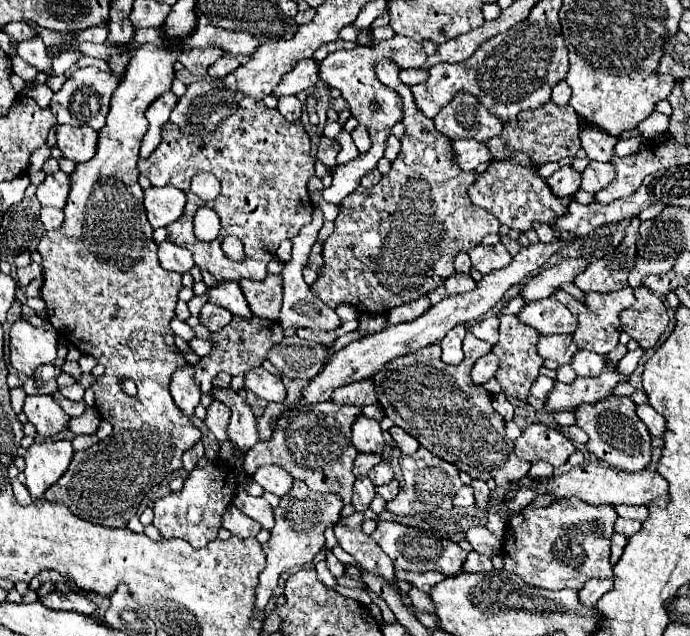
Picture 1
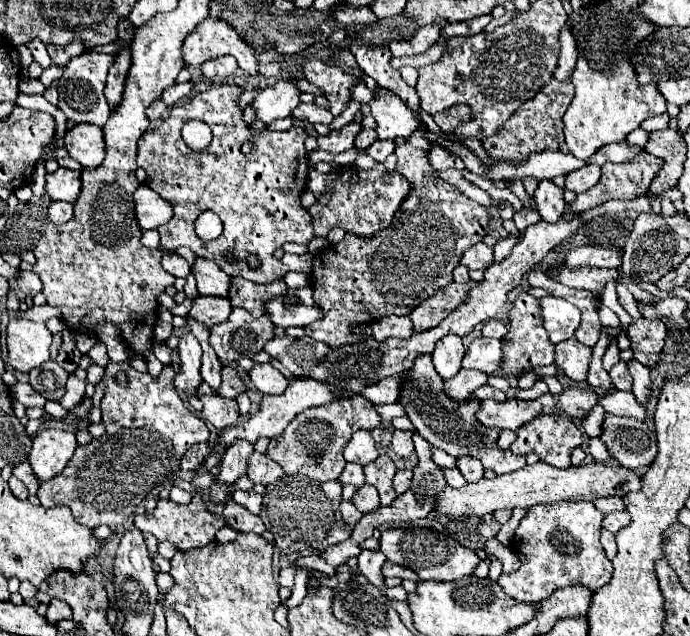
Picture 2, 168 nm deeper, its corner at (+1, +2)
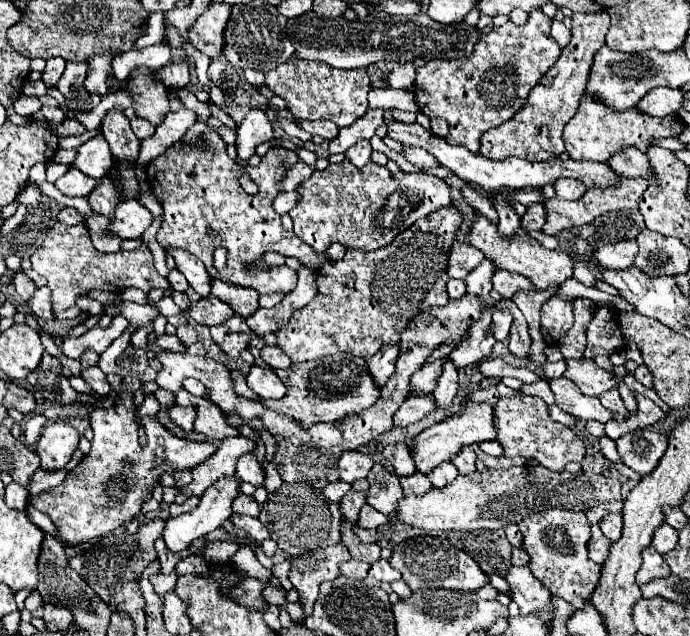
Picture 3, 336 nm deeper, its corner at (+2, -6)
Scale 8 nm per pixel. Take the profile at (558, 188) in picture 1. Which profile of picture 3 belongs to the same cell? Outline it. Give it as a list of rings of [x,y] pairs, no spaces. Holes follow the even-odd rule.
[[[537,202],[537,204],[531,204],[527,208],[527,212],[519,218],[521,222],[521,228],[525,232],[533,232],[533,230],[541,230],[543,224],[545,224],[545,210],[543,210],[543,204]]]

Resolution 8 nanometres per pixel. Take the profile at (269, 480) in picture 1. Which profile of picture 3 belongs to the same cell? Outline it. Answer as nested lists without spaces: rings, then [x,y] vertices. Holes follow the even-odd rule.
[[[245,454],[237,460],[237,474],[235,474],[241,482],[251,482],[255,486],[263,486],[265,478],[263,478],[263,470],[257,464],[255,454]]]

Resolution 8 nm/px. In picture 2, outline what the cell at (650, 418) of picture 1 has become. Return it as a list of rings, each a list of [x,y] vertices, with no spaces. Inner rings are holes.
[[[612,392],[606,394],[602,398],[602,406],[606,412],[616,414],[616,416],[630,416],[636,420],[644,420],[646,418],[646,408],[636,400],[636,396],[632,392]]]

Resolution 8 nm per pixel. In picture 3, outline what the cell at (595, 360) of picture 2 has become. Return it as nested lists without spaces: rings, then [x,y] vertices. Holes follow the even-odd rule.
[[[615,390],[605,392],[605,394],[601,396],[601,404],[613,414],[613,420],[615,420],[615,422],[623,422],[623,420],[629,418],[629,412],[625,410],[619,392],[615,392]]]

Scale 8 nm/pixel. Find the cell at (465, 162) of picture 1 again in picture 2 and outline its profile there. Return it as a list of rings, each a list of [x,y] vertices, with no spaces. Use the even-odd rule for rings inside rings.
[[[432,146],[432,148],[430,148],[430,164],[432,164],[436,170],[448,170],[448,168],[464,170],[464,168],[466,168],[466,166],[462,164],[462,160],[458,160],[458,156],[454,156],[450,150],[438,148],[438,146]]]

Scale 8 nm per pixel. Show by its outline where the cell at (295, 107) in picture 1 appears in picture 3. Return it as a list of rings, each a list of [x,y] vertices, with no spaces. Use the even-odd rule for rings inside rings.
[[[297,120],[297,124],[303,128],[303,130],[307,130],[309,134],[317,134],[317,136],[323,136],[325,140],[335,140],[337,138],[337,132],[339,132],[339,128],[337,128],[337,124],[333,124],[333,122],[329,122],[329,120],[315,120],[315,122],[311,122],[311,120]]]

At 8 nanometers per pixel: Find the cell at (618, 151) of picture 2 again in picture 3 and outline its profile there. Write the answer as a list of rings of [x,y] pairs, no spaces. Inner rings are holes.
[[[627,148],[625,152],[615,154],[609,160],[609,166],[625,178],[647,178],[649,182],[655,180],[653,168],[649,168],[649,158],[637,148]]]

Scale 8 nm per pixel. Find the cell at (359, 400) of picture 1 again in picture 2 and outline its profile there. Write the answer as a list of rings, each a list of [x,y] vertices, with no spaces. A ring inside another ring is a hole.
[[[390,376],[386,380],[378,380],[376,384],[366,386],[360,392],[360,396],[370,400],[372,404],[392,404],[398,400],[398,392],[400,392],[400,378]]]

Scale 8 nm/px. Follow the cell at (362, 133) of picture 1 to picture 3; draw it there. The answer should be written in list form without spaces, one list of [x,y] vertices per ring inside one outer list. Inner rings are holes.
[[[359,140],[353,148],[349,148],[345,152],[345,156],[351,164],[355,164],[357,168],[363,168],[367,162],[371,162],[371,144],[369,144],[369,140]]]

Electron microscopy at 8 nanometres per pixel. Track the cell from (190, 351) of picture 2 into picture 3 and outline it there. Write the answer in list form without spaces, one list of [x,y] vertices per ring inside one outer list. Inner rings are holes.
[[[179,326],[177,328],[177,338],[185,344],[185,346],[191,346],[195,340],[197,340],[197,332],[195,332],[195,328],[193,326]]]

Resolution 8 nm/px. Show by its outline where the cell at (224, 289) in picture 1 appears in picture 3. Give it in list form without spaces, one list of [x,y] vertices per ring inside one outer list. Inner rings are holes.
[[[165,250],[173,260],[175,260],[175,268],[183,272],[183,276],[187,278],[189,286],[199,292],[201,296],[207,296],[209,294],[209,288],[211,288],[211,278],[205,270],[205,266],[201,264],[201,260],[193,258],[189,252],[185,250]]]

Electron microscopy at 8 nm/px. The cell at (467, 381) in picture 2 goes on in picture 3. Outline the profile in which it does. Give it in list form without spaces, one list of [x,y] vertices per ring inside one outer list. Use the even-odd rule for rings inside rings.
[[[409,396],[401,408],[393,414],[393,426],[395,428],[405,428],[409,424],[415,424],[423,420],[425,416],[435,412],[435,402],[433,396]]]

